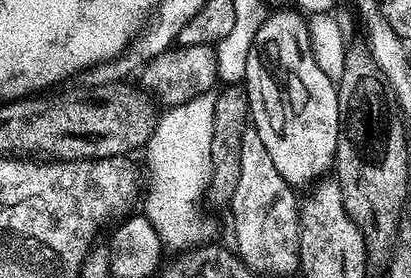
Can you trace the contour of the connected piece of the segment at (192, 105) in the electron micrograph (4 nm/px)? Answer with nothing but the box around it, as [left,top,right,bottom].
[143,92,215,251]

